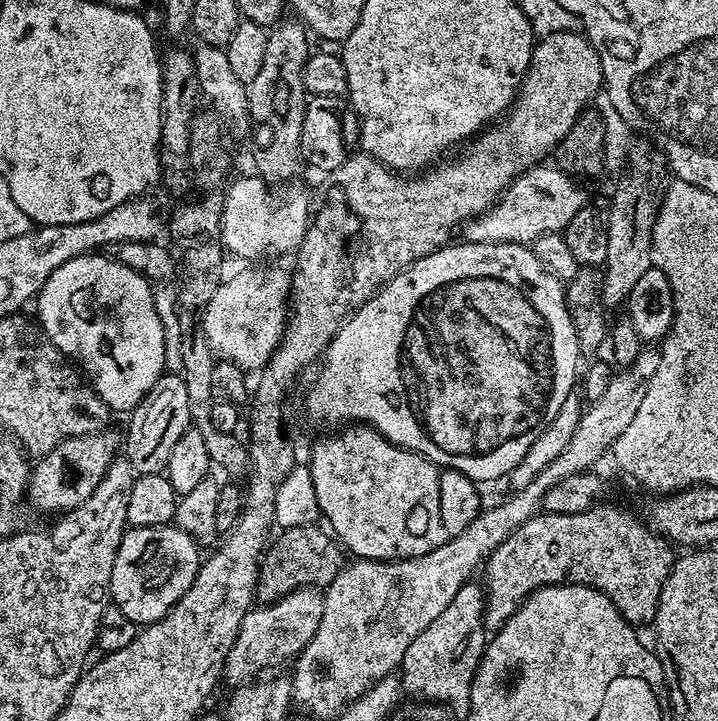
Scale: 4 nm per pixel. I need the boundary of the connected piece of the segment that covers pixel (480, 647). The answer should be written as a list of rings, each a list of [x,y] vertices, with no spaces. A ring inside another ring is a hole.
[[[476,582],[463,584],[450,598],[450,606],[410,642],[398,669],[403,695],[420,702],[449,702],[468,699],[468,685],[480,665],[486,647],[486,592]]]

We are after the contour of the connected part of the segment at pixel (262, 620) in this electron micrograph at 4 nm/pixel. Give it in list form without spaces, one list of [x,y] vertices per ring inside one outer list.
[[[315,586],[294,590],[272,604],[253,607],[246,614],[238,638],[226,658],[223,679],[229,680],[229,685],[239,686],[267,673],[264,672],[267,668],[299,656],[310,638],[314,638],[314,630],[318,630],[318,622],[322,622],[323,609],[323,591]]]

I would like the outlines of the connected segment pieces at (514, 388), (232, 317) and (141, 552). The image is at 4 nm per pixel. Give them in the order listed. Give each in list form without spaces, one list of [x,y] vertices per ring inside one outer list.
[[[456,243],[445,244],[437,252],[426,254],[426,258],[399,272],[389,284],[375,292],[357,312],[353,312],[345,320],[319,361],[320,373],[317,374],[316,381],[304,400],[304,408],[316,424],[344,426],[349,422],[359,422],[381,432],[391,444],[399,444],[401,448],[418,452],[426,459],[439,464],[441,468],[452,468],[473,482],[496,480],[523,462],[524,455],[532,448],[532,443],[563,410],[564,403],[572,392],[572,383],[575,380],[577,383],[578,380],[578,349],[572,319],[564,301],[565,285],[557,276],[550,274],[546,266],[542,266],[542,262],[538,262],[529,245]]]
[[[248,266],[245,272],[236,272],[224,278],[214,298],[206,306],[203,324],[209,346],[221,360],[228,360],[243,370],[262,370],[270,362],[284,338],[290,315],[292,277],[280,268]]]
[[[175,523],[153,528],[129,527],[114,558],[111,603],[138,626],[153,624],[173,608],[186,590],[190,590],[201,563],[201,545]]]

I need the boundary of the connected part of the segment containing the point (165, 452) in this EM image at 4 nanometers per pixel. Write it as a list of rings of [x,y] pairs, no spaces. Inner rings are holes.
[[[161,374],[154,382],[141,404],[132,409],[128,420],[128,433],[122,436],[122,456],[133,473],[145,476],[163,473],[170,462],[170,450],[174,450],[178,438],[191,425],[186,382],[180,374]]]

